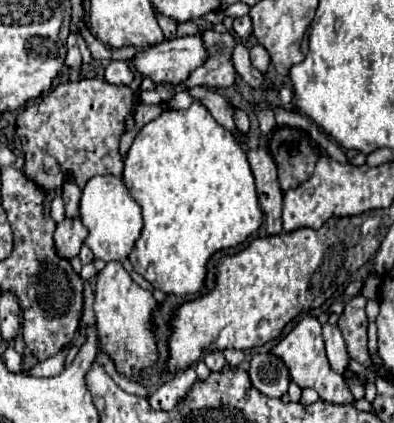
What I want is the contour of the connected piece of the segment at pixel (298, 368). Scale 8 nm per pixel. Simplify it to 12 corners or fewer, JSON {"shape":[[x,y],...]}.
{"shape":[[302,318],[272,350],[300,388],[328,404],[352,404],[330,368],[320,322]]}

